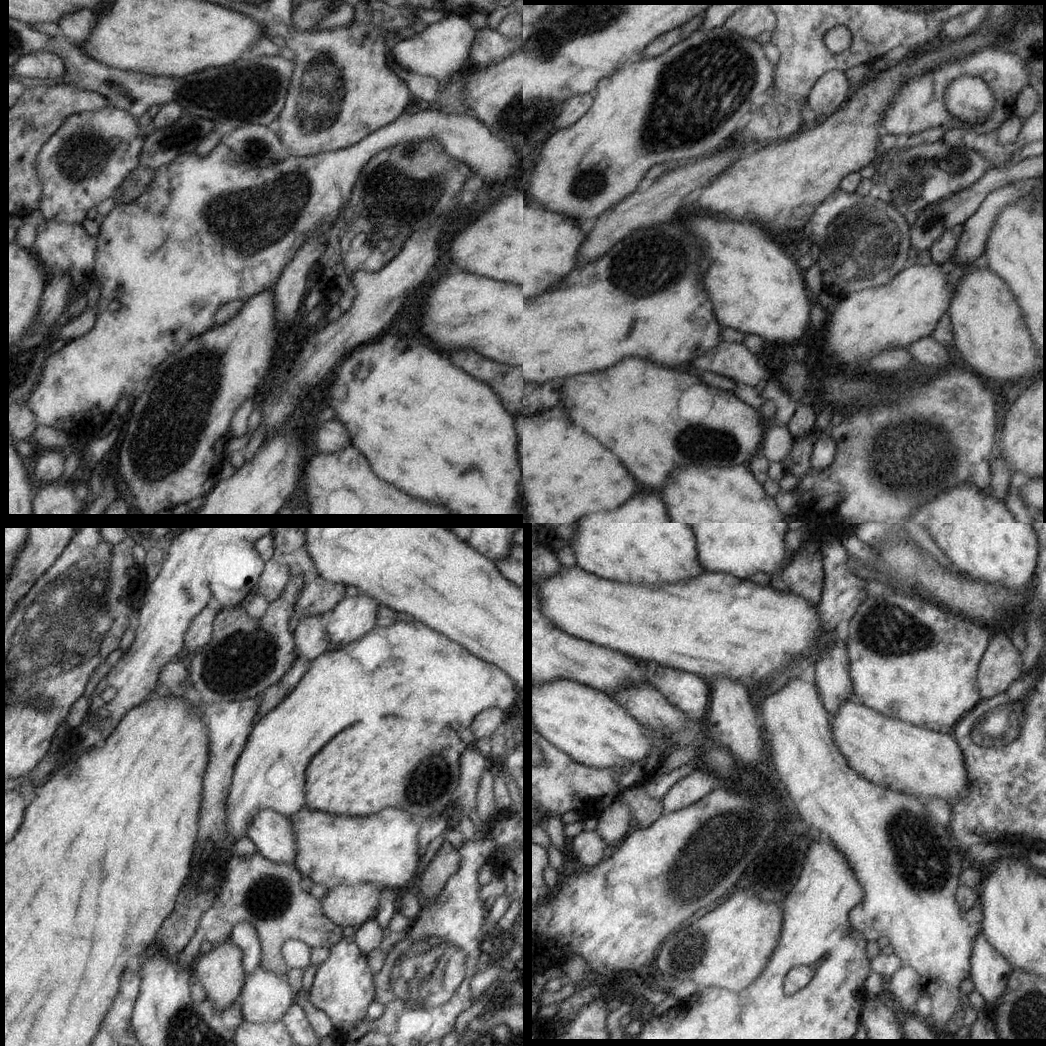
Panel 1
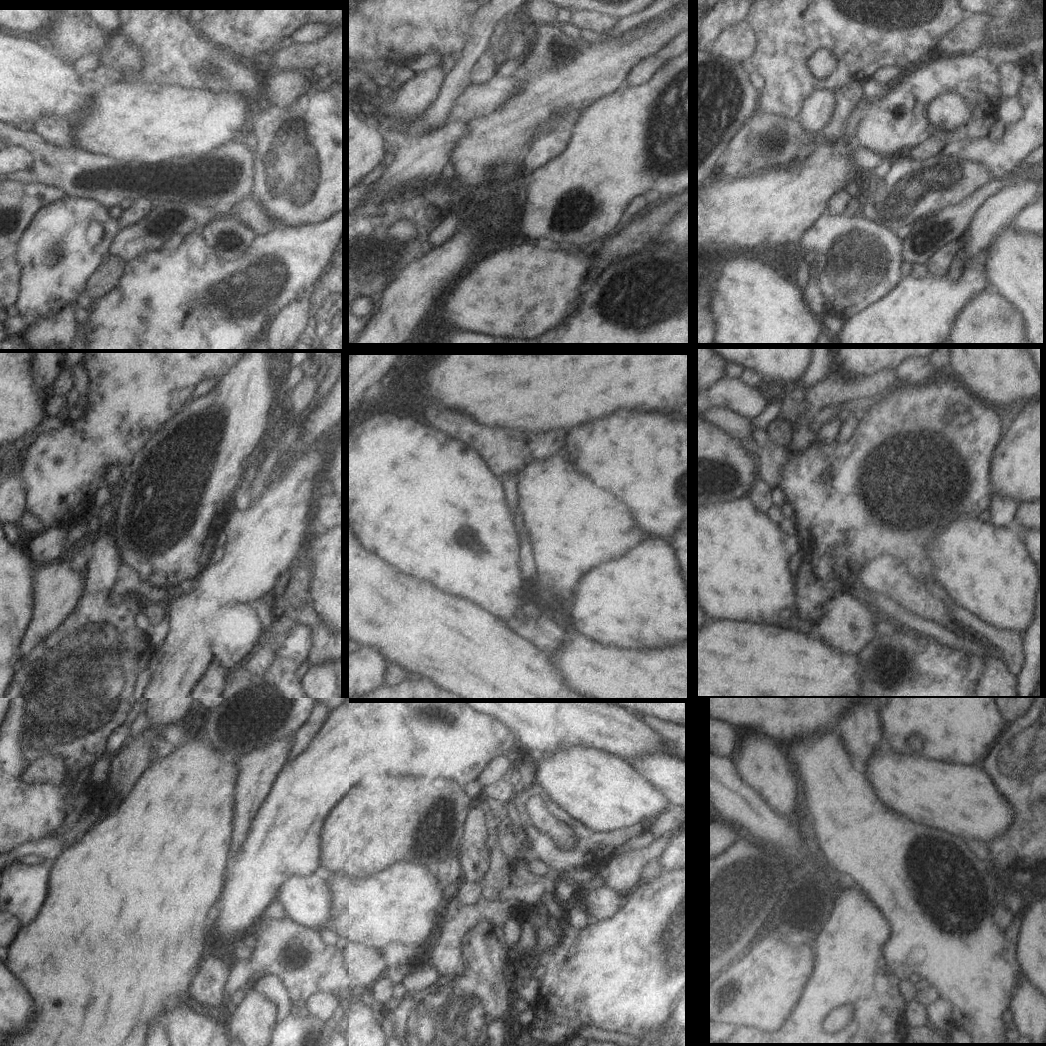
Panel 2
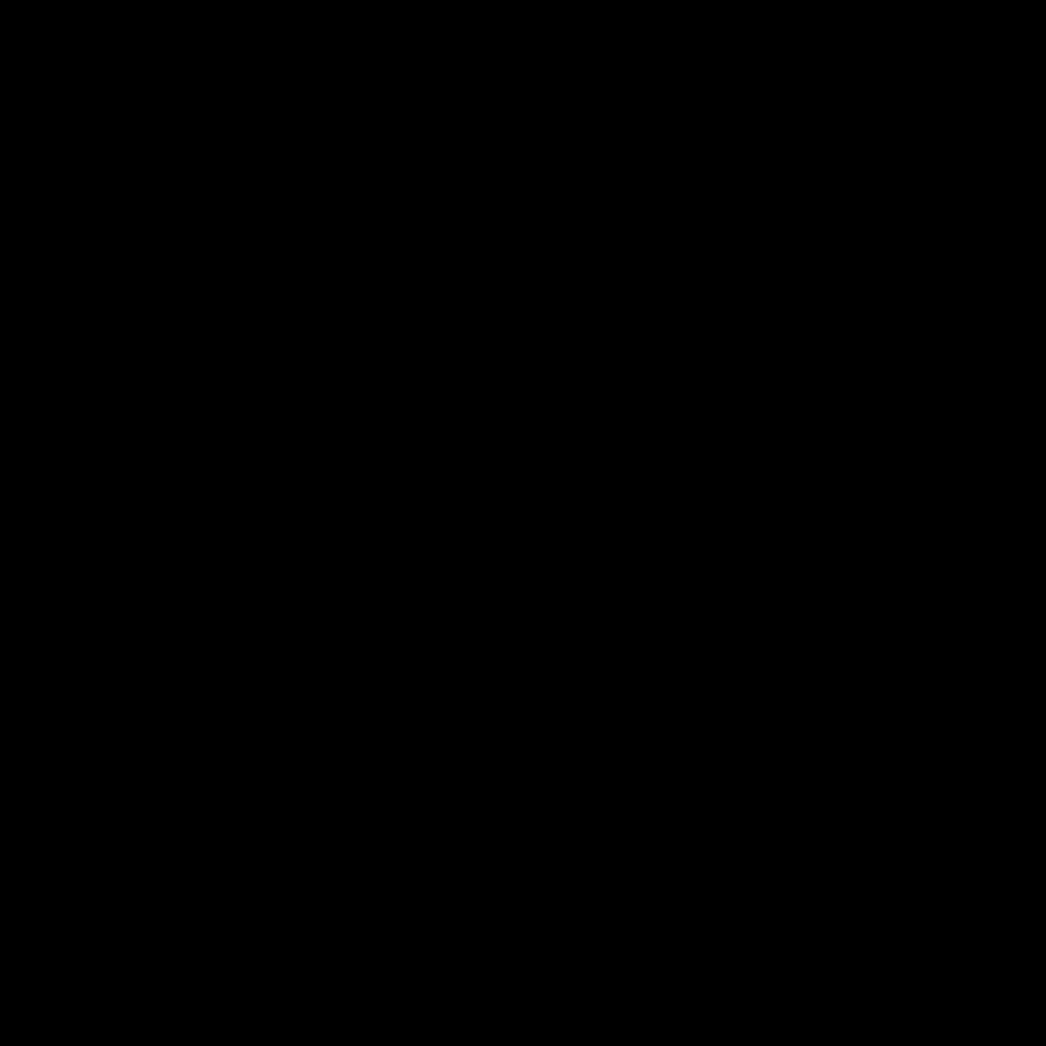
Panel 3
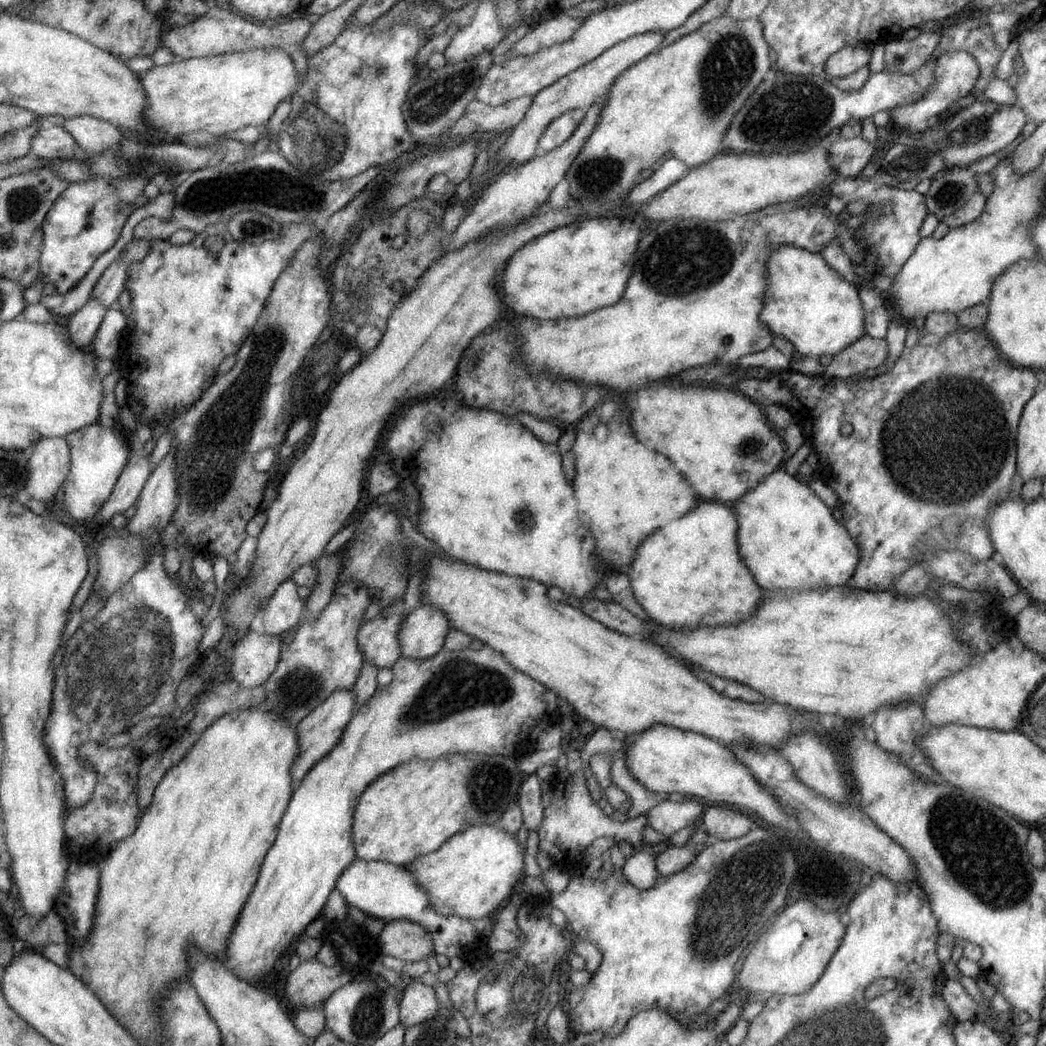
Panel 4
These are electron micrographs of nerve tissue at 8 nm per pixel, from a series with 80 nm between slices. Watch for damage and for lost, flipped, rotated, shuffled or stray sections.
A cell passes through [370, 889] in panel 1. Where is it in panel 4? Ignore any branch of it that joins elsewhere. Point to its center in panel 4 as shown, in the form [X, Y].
[407, 940]

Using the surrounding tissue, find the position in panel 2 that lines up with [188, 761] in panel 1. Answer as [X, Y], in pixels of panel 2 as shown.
[206, 823]

